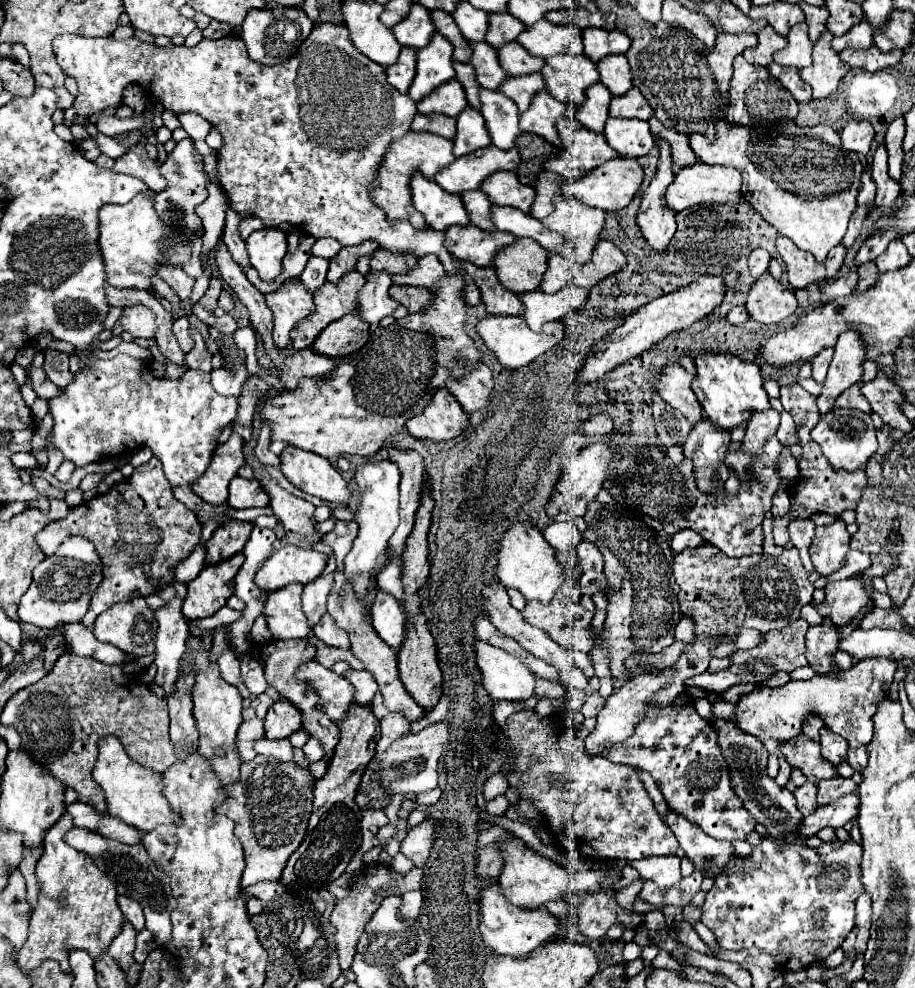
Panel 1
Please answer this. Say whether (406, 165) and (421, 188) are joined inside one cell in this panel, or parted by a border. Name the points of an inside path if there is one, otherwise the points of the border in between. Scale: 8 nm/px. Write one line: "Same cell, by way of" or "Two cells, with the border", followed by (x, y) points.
Two cells, with the border (412, 208), (412, 193), (410, 190), (411, 179), (415, 177), (417, 173), (421, 173), (421, 177), (426, 177), (429, 181), (435, 181)

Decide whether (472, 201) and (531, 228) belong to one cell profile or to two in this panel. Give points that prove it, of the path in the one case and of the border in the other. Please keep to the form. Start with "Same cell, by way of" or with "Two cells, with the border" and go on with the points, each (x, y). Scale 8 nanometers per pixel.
Two cells, with the border (493, 205), (491, 219), (494, 223), (494, 226), (496, 226), (497, 231)

